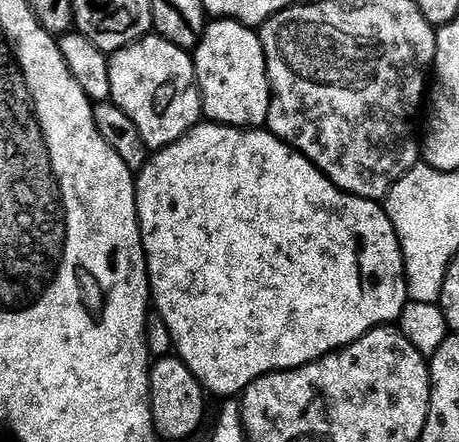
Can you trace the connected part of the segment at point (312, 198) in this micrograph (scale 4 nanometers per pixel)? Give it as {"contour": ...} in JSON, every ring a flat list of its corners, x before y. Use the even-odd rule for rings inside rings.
{"contour":[[200,121,180,139,167,147,158,148,148,158,138,172,135,190,139,197,139,224,143,230,154,306,168,322,178,354,187,360,191,370,198,375,199,382,212,396,238,396,262,375,300,367,325,357,330,351,347,347,375,327,394,324,409,302,407,276,403,269,403,246,399,244,399,234,387,215,386,206,380,200,366,199,364,195,353,195,343,190,320,164,270,129,248,129,229,123]]}

